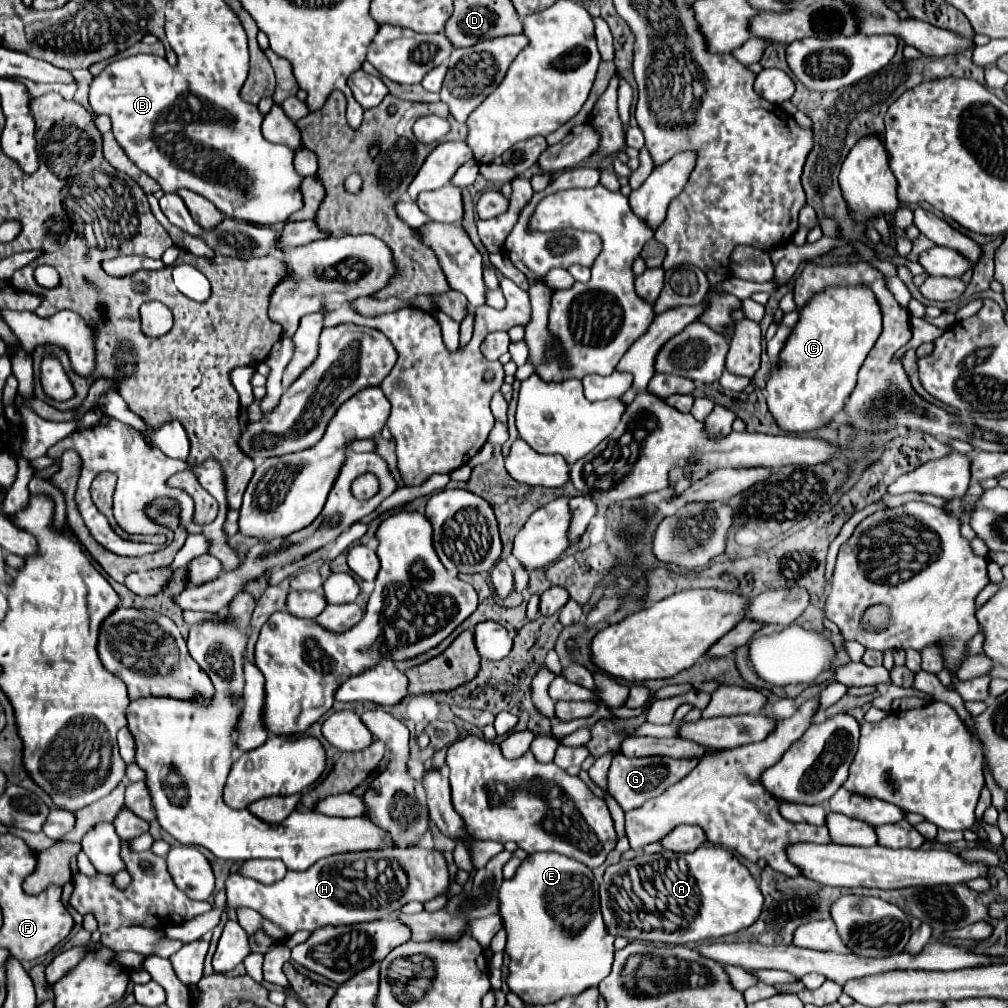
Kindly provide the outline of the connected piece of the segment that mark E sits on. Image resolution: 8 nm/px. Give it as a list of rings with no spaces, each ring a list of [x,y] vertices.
[[[532,853],[520,863],[520,867],[518,867],[518,871],[512,879],[504,879],[504,883],[500,887],[500,899],[502,899],[500,915],[502,915],[502,921],[504,921],[504,929],[506,929],[506,949],[504,951],[510,957],[506,983],[508,983],[510,991],[514,991],[524,1003],[528,1003],[528,1005],[548,1005],[548,1003],[554,1003],[554,1001],[562,999],[564,995],[570,995],[570,993],[578,995],[588,987],[596,987],[606,975],[610,975],[612,961],[614,961],[614,937],[610,937],[606,933],[606,927],[602,925],[602,915],[598,913],[598,881],[594,879],[592,869],[588,869],[586,865],[582,865],[582,863],[578,863],[570,857],[558,855],[558,853]]]

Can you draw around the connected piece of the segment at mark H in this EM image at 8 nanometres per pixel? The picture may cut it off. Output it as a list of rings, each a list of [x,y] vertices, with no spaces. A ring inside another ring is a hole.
[[[386,847],[378,851],[342,853],[310,865],[306,871],[288,871],[284,879],[264,885],[244,875],[230,875],[226,881],[226,909],[254,909],[264,919],[278,925],[286,935],[300,929],[316,931],[326,925],[356,925],[386,919],[410,901],[430,901],[446,893],[450,883],[446,859],[436,849]],[[366,861],[374,861],[366,869]],[[366,873],[370,875],[366,879]]]

